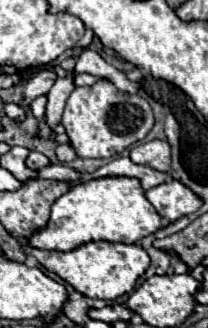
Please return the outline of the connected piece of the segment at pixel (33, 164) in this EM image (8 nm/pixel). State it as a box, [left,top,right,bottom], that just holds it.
[26,151,51,170]

